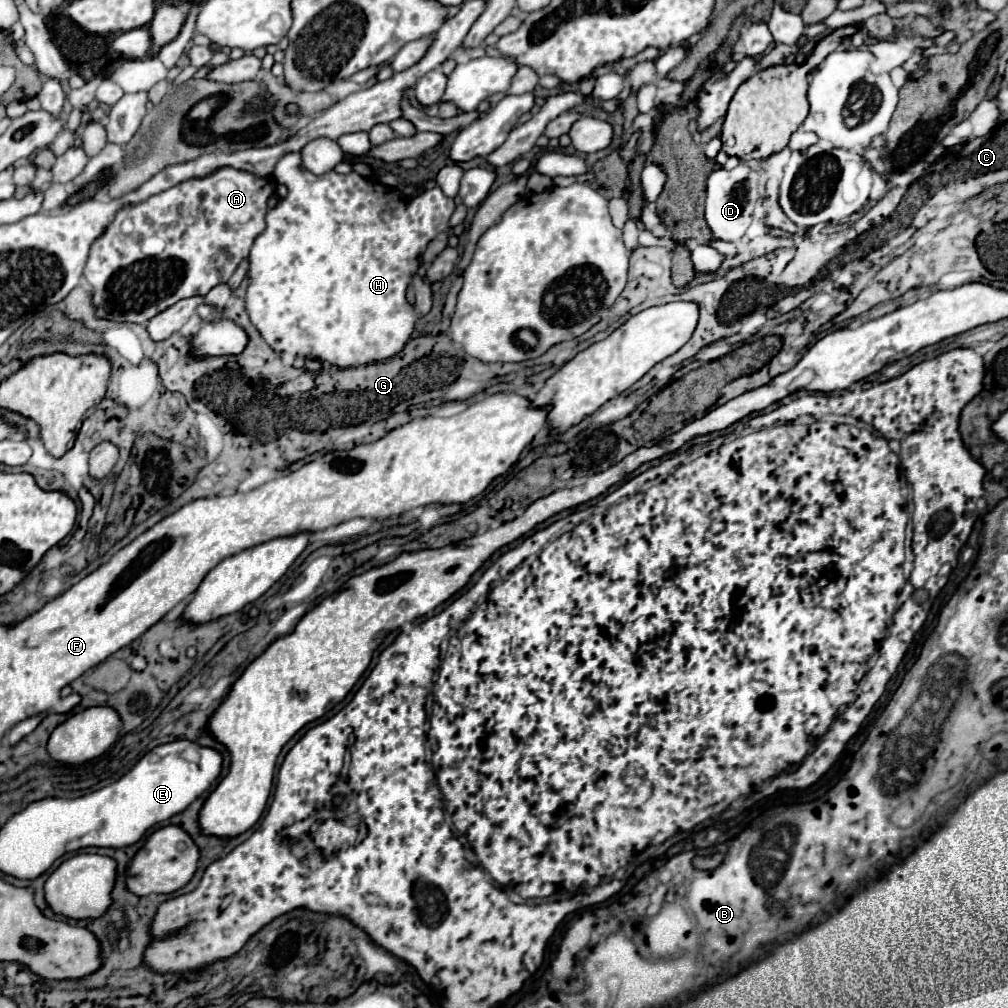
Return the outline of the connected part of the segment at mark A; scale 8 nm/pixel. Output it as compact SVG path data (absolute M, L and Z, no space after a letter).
M223 167L217 175L189 179L163 193L149 197L145 203L125 207L105 229L89 251L85 281L93 289L97 315L123 323L147 323L173 303L193 295L207 295L215 285L227 283L237 265L249 255L253 239L265 229L267 199L275 191L275 179L257 179L247 171Z

